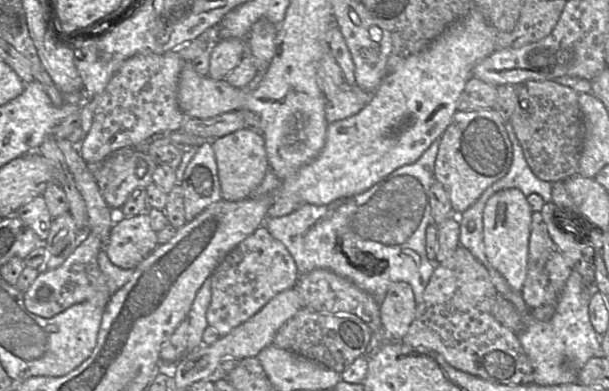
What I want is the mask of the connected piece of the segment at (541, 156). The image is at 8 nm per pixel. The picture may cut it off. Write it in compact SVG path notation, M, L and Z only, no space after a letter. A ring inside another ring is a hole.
M529 80L512 86L516 86L518 102L511 124L533 173L550 183L577 175L584 141L584 119L578 92L555 80Z

